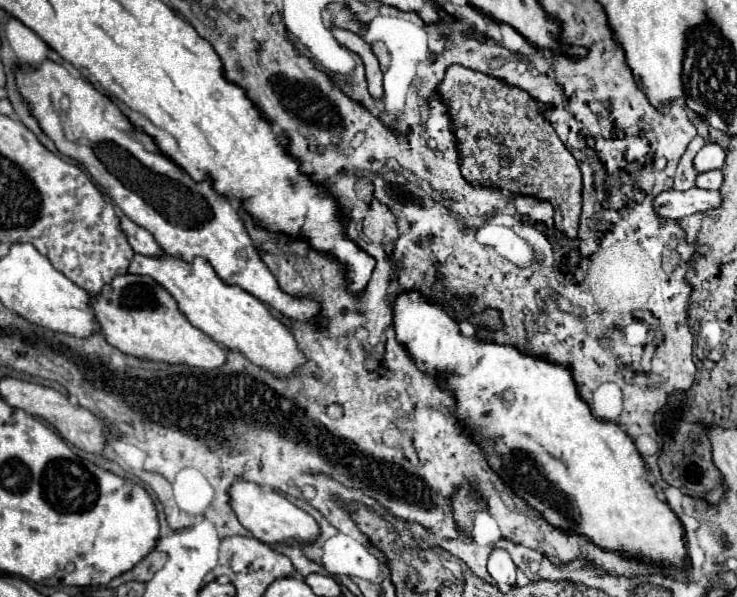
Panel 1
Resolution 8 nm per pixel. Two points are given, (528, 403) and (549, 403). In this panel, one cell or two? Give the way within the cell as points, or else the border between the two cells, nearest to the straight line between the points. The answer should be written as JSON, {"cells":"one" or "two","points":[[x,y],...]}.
{"cells":"one","points":[[539,404]]}

